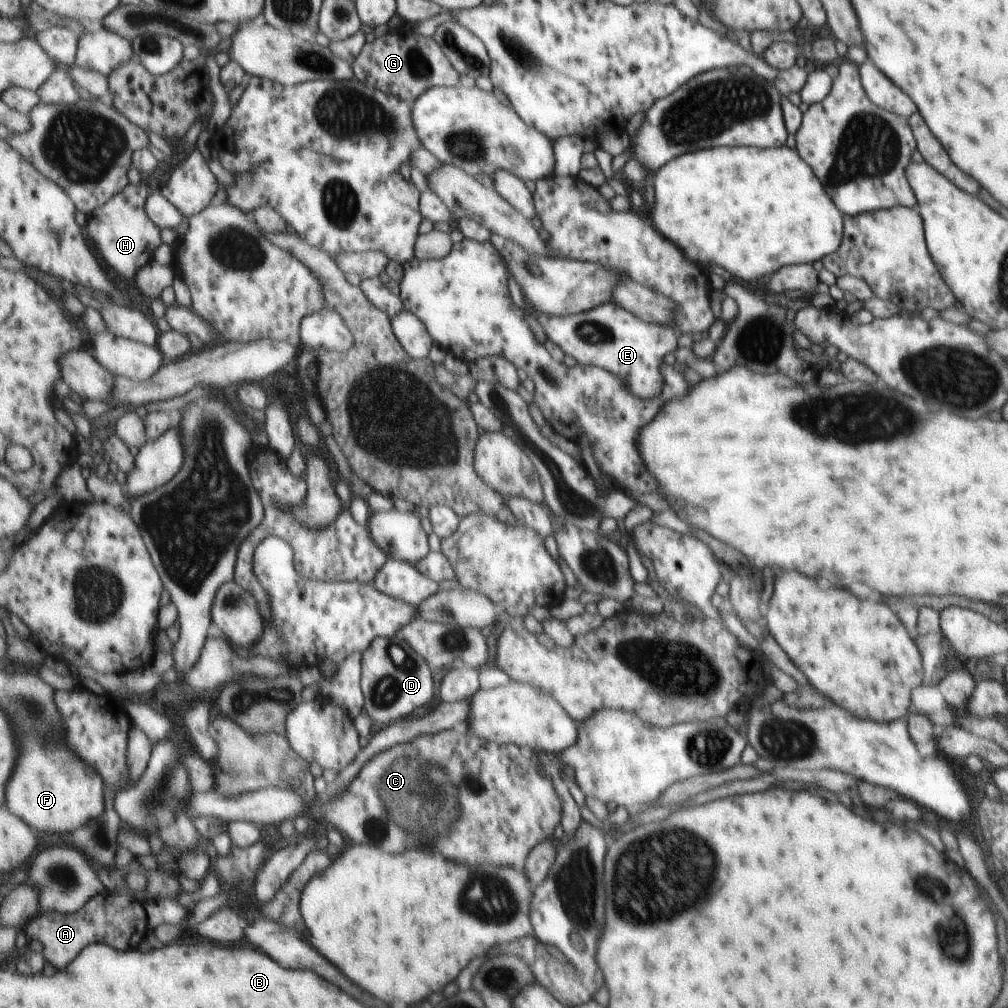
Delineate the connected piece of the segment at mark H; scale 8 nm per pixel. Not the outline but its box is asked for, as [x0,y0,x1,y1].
[87,177,161,278]

